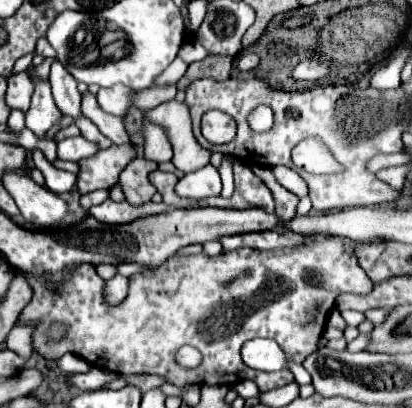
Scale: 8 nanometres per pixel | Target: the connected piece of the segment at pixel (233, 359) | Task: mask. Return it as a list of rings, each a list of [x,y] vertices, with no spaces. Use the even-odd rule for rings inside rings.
[[[317,236],[317,244],[309,244],[309,246],[299,246],[299,248],[285,248],[285,250],[271,250],[271,252],[261,252],[261,250],[253,250],[253,248],[239,248],[239,250],[233,250],[233,252],[223,252],[221,256],[217,256],[215,260],[209,260],[205,254],[193,254],[193,256],[173,256],[169,258],[163,266],[159,268],[147,268],[149,272],[147,274],[137,274],[137,276],[131,276],[131,284],[129,284],[129,294],[127,298],[117,304],[117,306],[109,306],[105,300],[103,300],[103,288],[105,288],[105,282],[101,278],[97,278],[97,272],[91,264],[81,264],[77,266],[73,272],[71,272],[71,278],[67,282],[59,282],[59,290],[55,292],[55,288],[49,284],[49,276],[51,274],[43,274],[43,276],[37,276],[37,274],[25,274],[21,272],[21,276],[25,276],[25,280],[29,280],[29,286],[33,288],[33,300],[23,308],[21,316],[19,316],[19,322],[21,324],[33,324],[35,326],[35,332],[33,332],[33,350],[37,354],[42,355],[46,360],[58,360],[65,354],[65,352],[71,352],[75,356],[81,356],[85,358],[87,362],[91,362],[91,366],[99,366],[99,368],[109,368],[113,372],[119,372],[119,374],[157,374],[157,376],[165,376],[167,382],[171,384],[177,384],[177,386],[183,386],[183,384],[225,384],[225,386],[233,386],[241,380],[253,380],[257,386],[259,386],[259,392],[269,392],[273,388],[279,388],[279,386],[285,386],[289,382],[293,382],[293,374],[287,372],[287,370],[281,370],[281,372],[259,372],[259,370],[253,370],[253,368],[247,368],[241,360],[241,346],[247,342],[247,340],[253,340],[253,338],[273,338],[281,348],[283,352],[287,354],[289,360],[293,362],[303,362],[315,348],[317,348],[317,342],[321,338],[321,332],[323,332],[323,326],[327,322],[327,316],[329,312],[333,310],[335,306],[335,300],[339,294],[343,292],[353,292],[353,294],[367,294],[371,288],[373,288],[373,282],[369,279],[369,276],[365,274],[363,268],[357,264],[357,258],[353,256],[353,242],[347,240],[347,238],[339,238],[339,236]],[[54,322],[61,322],[65,324],[67,328],[67,338],[61,340],[61,342],[52,343],[47,337],[47,331]],[[185,344],[191,344],[193,348],[197,348],[201,354],[203,354],[203,360],[197,368],[183,368],[175,362],[175,354],[181,346]]]

